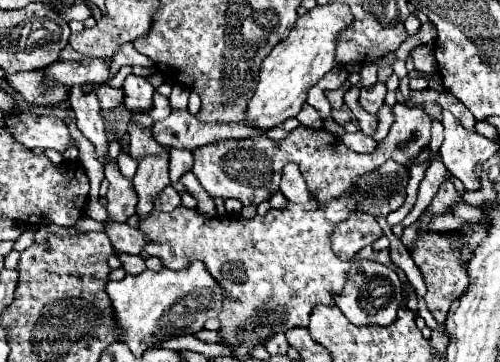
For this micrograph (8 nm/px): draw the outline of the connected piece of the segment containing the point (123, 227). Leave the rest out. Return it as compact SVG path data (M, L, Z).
M109 221L105 227L105 233L111 239L115 249L129 253L129 255L139 255L143 251L143 247L149 243L149 239L139 229L129 227L127 223Z

